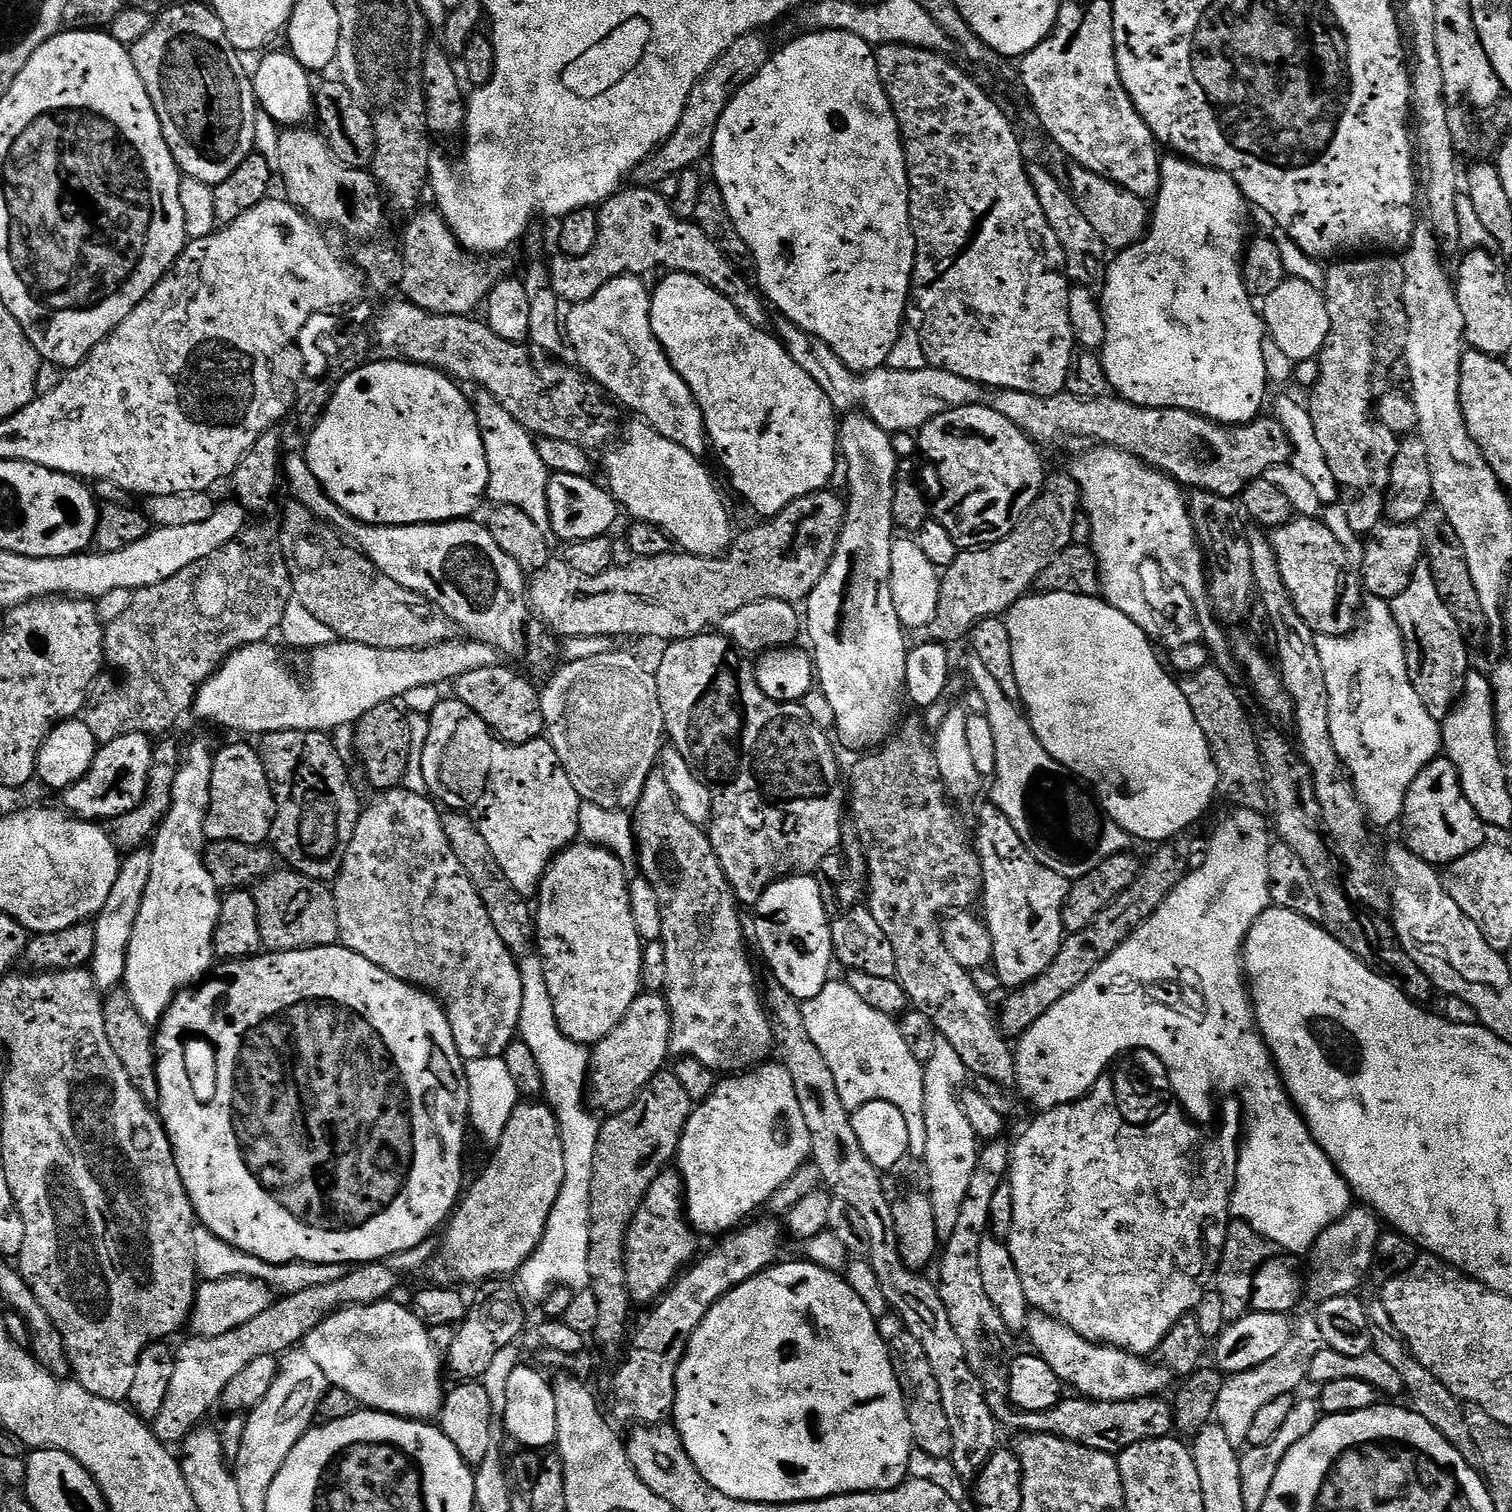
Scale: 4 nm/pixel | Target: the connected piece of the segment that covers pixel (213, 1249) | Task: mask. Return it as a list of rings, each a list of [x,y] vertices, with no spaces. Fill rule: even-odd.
[[[203,1226],[194,1230],[194,1262],[197,1273],[204,1280],[225,1280],[228,1276],[245,1276],[251,1280],[261,1280],[273,1290],[287,1294],[297,1292],[310,1286],[318,1286],[326,1282],[334,1282],[342,1278],[346,1271],[343,1264],[267,1264],[262,1258],[254,1258],[218,1238],[213,1232]]]

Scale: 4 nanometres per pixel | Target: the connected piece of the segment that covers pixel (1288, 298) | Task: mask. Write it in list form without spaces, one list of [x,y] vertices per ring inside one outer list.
[[[1286,278],[1274,290],[1274,294],[1263,297],[1262,315],[1267,335],[1276,343],[1276,348],[1291,362],[1315,360],[1324,348],[1330,334],[1330,314],[1324,293],[1301,280]]]

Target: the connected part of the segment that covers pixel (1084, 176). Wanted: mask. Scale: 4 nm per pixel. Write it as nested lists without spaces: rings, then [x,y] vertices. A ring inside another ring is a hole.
[[[1072,164],[1069,169],[1066,187],[1074,202],[1078,202],[1078,210],[1082,210],[1090,226],[1094,226],[1102,237],[1105,249],[1113,253],[1123,252],[1144,238],[1150,223],[1150,204],[1145,197],[1130,194],[1130,190],[1118,186],[1110,178],[1102,178],[1102,174],[1094,174],[1094,170],[1086,170],[1080,164]]]

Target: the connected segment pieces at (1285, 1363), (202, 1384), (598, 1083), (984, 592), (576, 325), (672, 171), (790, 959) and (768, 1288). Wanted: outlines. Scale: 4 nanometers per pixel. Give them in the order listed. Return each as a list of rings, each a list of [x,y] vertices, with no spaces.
[[[1308,1314],[1300,1321],[1298,1319],[1295,1321],[1290,1342],[1286,1342],[1286,1347],[1280,1353],[1274,1354],[1270,1362],[1262,1362],[1262,1366],[1254,1366],[1245,1372],[1231,1373],[1225,1379],[1222,1394],[1218,1394],[1214,1420],[1222,1426],[1230,1446],[1240,1450],[1247,1445],[1250,1426],[1253,1425],[1253,1419],[1257,1417],[1258,1410],[1261,1410],[1262,1406],[1269,1405],[1274,1398],[1293,1395],[1296,1392],[1295,1388],[1308,1380],[1310,1362],[1314,1362],[1318,1350],[1323,1348],[1322,1330],[1318,1326],[1315,1315]]]
[[[275,1307],[262,1310],[258,1318],[250,1318],[234,1330],[217,1336],[193,1335],[179,1349],[175,1349],[174,1374],[170,1377],[170,1386],[166,1390],[166,1402],[158,1410],[156,1419],[151,1421],[153,1434],[163,1444],[176,1446],[183,1442],[192,1431],[207,1418],[208,1411],[219,1405],[226,1386],[242,1371],[250,1366],[254,1358],[276,1356],[276,1311]]]
[[[644,992],[626,1010],[622,1022],[591,1049],[588,1061],[586,1100],[597,1113],[615,1114],[626,1110],[638,1094],[669,1063],[672,1015],[667,999],[658,992]]]
[[[1049,475],[1040,489],[1040,497],[1030,505],[1028,513],[1004,540],[955,553],[957,556],[953,558],[952,565],[943,569],[938,610],[928,624],[927,635],[945,641],[960,640],[963,636],[965,639],[980,620],[991,616],[1003,617],[1008,609],[1033,591],[1038,574],[1042,574],[1042,570],[1054,562],[1056,555],[1072,543],[1074,522],[1081,512],[1080,491],[1072,475]]]
[[[619,276],[606,282],[606,286],[602,286],[602,290],[594,294],[594,298],[571,305],[566,312],[566,340],[572,343],[572,348],[576,351],[575,363],[580,371],[595,384],[599,384],[617,405],[625,404],[630,411],[645,416],[652,427],[649,429],[655,435],[670,438],[670,442],[678,442],[678,446],[682,446],[682,450],[690,450],[690,454],[707,457],[710,441],[704,416],[690,386],[686,386],[678,370],[674,370],[670,358],[656,340],[654,330],[650,326],[652,293],[649,285],[644,283],[638,276]]]
[[[754,31],[738,38],[738,42],[734,42],[734,46],[730,46],[730,50],[726,50],[726,54],[722,54],[722,58],[718,58],[710,70],[706,70],[694,90],[690,90],[690,98],[686,98],[686,110],[682,110],[682,122],[678,122],[674,134],[670,134],[668,141],[630,174],[637,185],[655,186],[662,182],[662,178],[679,176],[686,169],[699,165],[699,160],[711,153],[714,134],[718,130],[718,122],[722,122],[722,114],[726,114],[726,106],[730,106],[734,94],[738,94],[738,90],[746,86],[746,82],[750,82],[750,78],[754,78],[762,66],[766,66],[770,47],[760,36],[763,35],[759,31]]]
[[[815,875],[790,876],[772,884],[756,903],[754,915],[756,940],[769,970],[776,975],[775,983],[801,1002],[822,994],[830,979],[828,971],[834,965],[834,953],[832,925],[822,906],[822,890],[818,890]]]
[[[777,1262],[730,1290],[708,1311],[706,1318],[702,1318],[698,1330],[694,1330],[689,1338],[688,1349],[678,1366],[676,1397],[671,1414],[676,1433],[686,1446],[686,1454],[690,1454],[698,1474],[702,1474],[714,1490],[722,1490],[722,1494],[730,1494],[730,1498],[746,1502],[793,1504],[851,1492],[885,1492],[896,1488],[909,1479],[908,1463],[912,1460],[914,1445],[910,1418],[904,1409],[904,1395],[898,1386],[886,1342],[882,1342],[877,1317],[866,1310],[866,1302],[854,1294],[843,1275],[835,1276],[830,1269],[819,1268],[816,1264],[784,1263]]]

